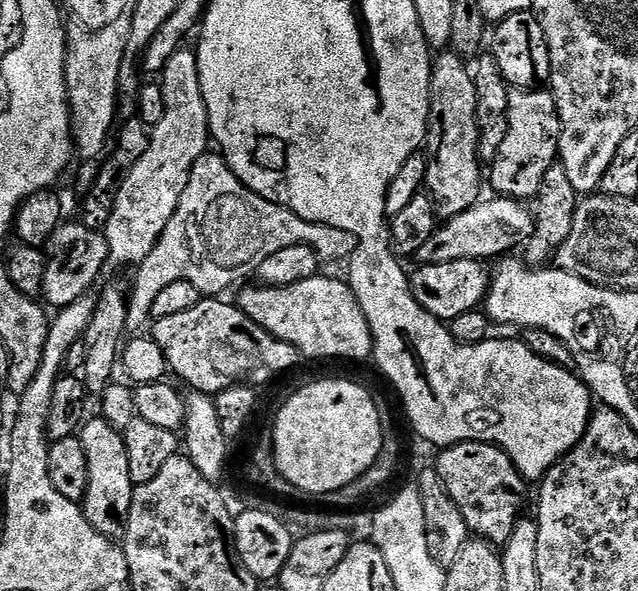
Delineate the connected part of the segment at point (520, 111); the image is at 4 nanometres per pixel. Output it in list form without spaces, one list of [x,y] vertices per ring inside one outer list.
[[[513,88],[508,94],[508,116],[504,126],[502,145],[498,147],[495,157],[491,158],[492,170],[487,170],[486,181],[492,184],[491,192],[501,197],[517,199],[535,198],[538,187],[546,171],[558,161],[558,142],[560,140],[560,120],[556,114],[556,100],[551,92],[543,88],[517,89]]]

